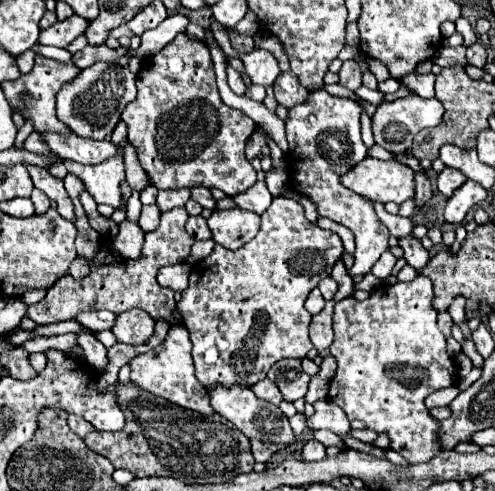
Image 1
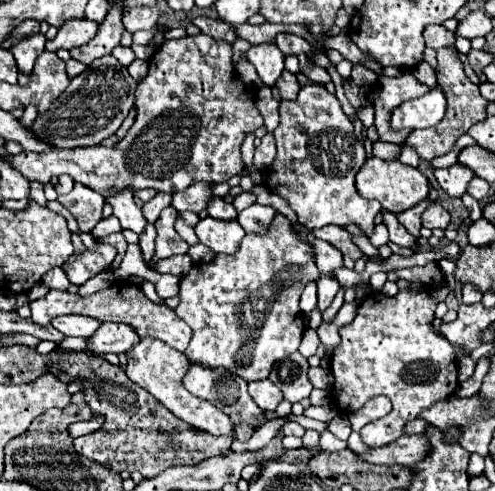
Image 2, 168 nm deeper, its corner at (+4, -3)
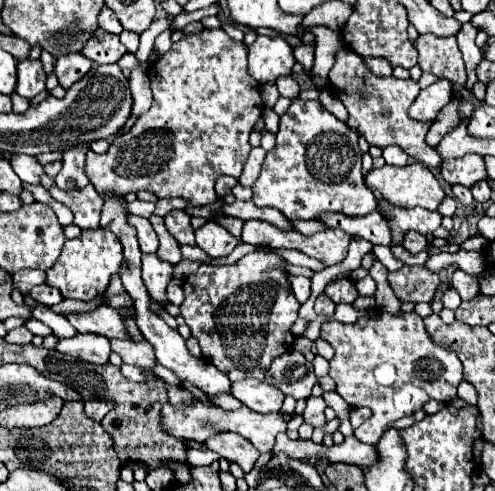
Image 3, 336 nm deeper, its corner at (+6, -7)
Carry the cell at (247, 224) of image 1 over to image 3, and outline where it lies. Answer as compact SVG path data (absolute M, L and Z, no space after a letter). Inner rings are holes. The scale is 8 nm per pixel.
M206 221L206 225L196 229L196 245L210 257L226 257L238 243L240 241L234 235L230 235L224 227L218 227L214 221Z

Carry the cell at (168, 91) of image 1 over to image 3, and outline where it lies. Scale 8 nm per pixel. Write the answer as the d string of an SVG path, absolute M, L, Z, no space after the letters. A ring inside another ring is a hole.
M204 29L172 43L172 49L148 67L154 93L152 107L138 117L130 131L116 137L106 153L98 155L92 149L86 151L84 171L102 199L124 197L130 191L150 191L158 199L184 197L194 205L208 205L216 201L214 183L220 175L238 179L252 149L248 137L262 115L260 83L254 83L254 77L248 75L246 51L244 43L232 41L224 29Z

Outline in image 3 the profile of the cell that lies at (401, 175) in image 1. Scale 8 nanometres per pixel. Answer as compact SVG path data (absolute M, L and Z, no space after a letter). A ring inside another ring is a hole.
M412 163L404 167L384 165L380 169L372 169L364 175L364 183L370 189L376 189L390 205L412 209L412 207L424 207L424 209L436 209L438 203L444 199L444 191L438 183L438 179L432 175L432 171L422 163Z

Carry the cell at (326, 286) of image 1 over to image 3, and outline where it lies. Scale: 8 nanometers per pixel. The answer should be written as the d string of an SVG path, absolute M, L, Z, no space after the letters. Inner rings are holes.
M322 293L322 295L316 297L314 311L316 311L318 315L326 315L326 317L330 317L330 315L334 313L334 309L336 309L336 303L334 303L326 293Z

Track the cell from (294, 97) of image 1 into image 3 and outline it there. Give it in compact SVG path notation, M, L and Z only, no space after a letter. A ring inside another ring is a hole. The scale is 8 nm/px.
M290 75L280 77L280 79L276 81L276 85L278 85L278 91L280 91L280 95L282 95L282 97L294 99L294 97L298 97L298 93L300 93L298 83L296 83L296 81L294 81Z

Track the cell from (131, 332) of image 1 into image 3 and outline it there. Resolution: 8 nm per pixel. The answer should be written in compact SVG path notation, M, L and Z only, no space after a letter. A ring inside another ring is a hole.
M78 333L76 337L62 339L56 345L58 351L94 363L94 365L104 365L112 353L110 349L110 339L104 335L94 335L94 333Z

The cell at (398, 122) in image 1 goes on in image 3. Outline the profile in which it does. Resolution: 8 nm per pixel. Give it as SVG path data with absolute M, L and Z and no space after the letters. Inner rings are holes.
M438 79L434 85L420 91L410 107L410 117L422 123L434 123L438 111L452 99L452 85L446 79Z

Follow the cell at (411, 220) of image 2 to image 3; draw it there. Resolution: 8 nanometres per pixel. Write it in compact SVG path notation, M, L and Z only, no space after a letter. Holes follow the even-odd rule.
M410 231L406 237L404 237L404 249L408 249L410 253L420 253L424 247L426 247L426 237L418 231Z

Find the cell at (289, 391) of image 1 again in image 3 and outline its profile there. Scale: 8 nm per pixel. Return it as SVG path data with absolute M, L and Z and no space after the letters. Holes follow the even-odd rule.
M290 349L272 361L266 371L266 383L278 387L284 395L294 399L308 399L316 383L316 375L312 363L300 351Z

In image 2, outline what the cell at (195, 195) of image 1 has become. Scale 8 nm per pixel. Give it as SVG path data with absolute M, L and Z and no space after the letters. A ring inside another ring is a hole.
M216 197L208 203L208 215L214 219L222 219L222 221L232 221L236 219L238 211L232 207L232 203L226 203L224 199Z

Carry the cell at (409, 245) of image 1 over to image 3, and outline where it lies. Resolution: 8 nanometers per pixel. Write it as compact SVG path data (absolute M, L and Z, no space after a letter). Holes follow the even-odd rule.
M370 213L364 217L346 217L346 215L322 215L322 219L326 225L330 227L340 227L342 231L354 235L354 237L362 237L368 239L374 245L386 245L390 247L392 243L392 233L388 227L388 221L378 213Z

